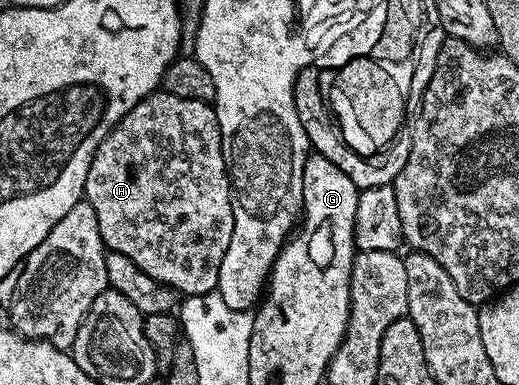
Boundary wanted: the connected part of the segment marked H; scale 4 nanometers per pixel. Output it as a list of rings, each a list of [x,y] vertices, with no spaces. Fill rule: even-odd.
[[[155,91],[136,103],[94,153],[84,199],[96,211],[102,242],[109,252],[128,255],[140,271],[179,295],[217,290],[220,263],[232,243],[234,198],[222,154],[220,123],[211,102]]]

